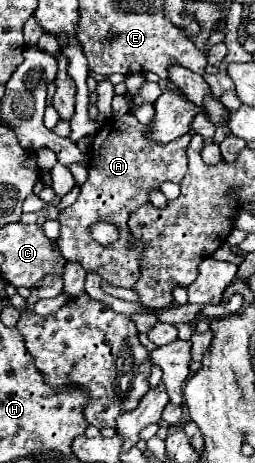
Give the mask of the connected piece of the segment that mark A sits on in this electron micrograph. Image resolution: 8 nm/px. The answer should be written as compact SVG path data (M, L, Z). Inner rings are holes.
M126 114L118 120L110 118L106 124L102 124L90 146L88 180L80 188L78 200L58 216L58 248L62 256L66 260L80 262L86 272L100 274L112 286L132 288L138 278L139 257L143 246L130 246L131 234L126 220L132 210L140 208L140 204L148 200L150 188L158 188L166 180L180 184L188 170L186 148L190 144L190 138L190 134L184 134L176 138L176 142L156 146L144 138L144 126L132 114ZM96 222L112 222L118 228L118 240L109 246L97 243L90 236L90 226Z

